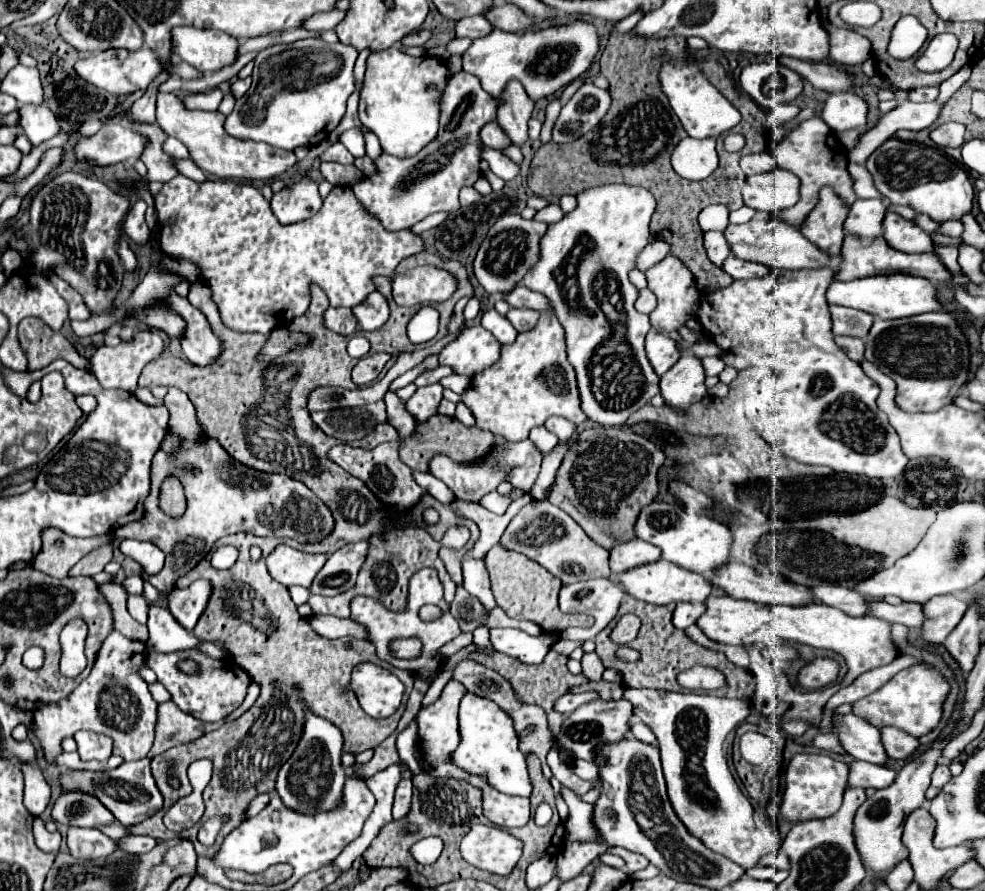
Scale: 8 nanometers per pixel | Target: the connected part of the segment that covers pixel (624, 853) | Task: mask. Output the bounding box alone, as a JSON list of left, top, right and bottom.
[613,849,649,873]

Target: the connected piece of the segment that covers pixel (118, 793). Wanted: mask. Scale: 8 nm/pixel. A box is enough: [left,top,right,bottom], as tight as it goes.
[65,759,163,827]

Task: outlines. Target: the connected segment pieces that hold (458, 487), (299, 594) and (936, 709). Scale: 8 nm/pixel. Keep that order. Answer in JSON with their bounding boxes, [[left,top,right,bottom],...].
[[429,439,543,503],[289,585,309,605],[853,665,949,737]]

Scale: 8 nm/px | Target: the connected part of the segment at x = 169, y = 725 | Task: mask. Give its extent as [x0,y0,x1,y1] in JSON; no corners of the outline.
[147,701,242,759]

